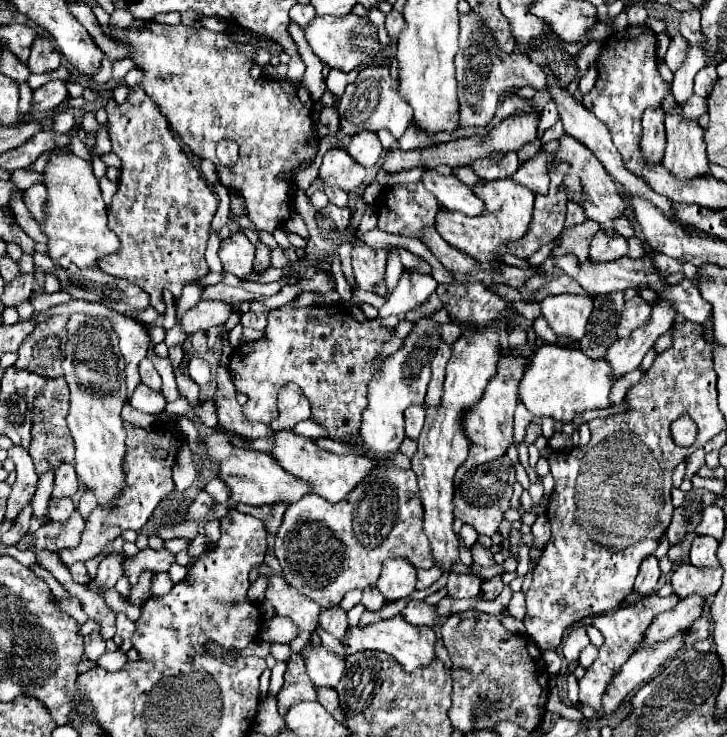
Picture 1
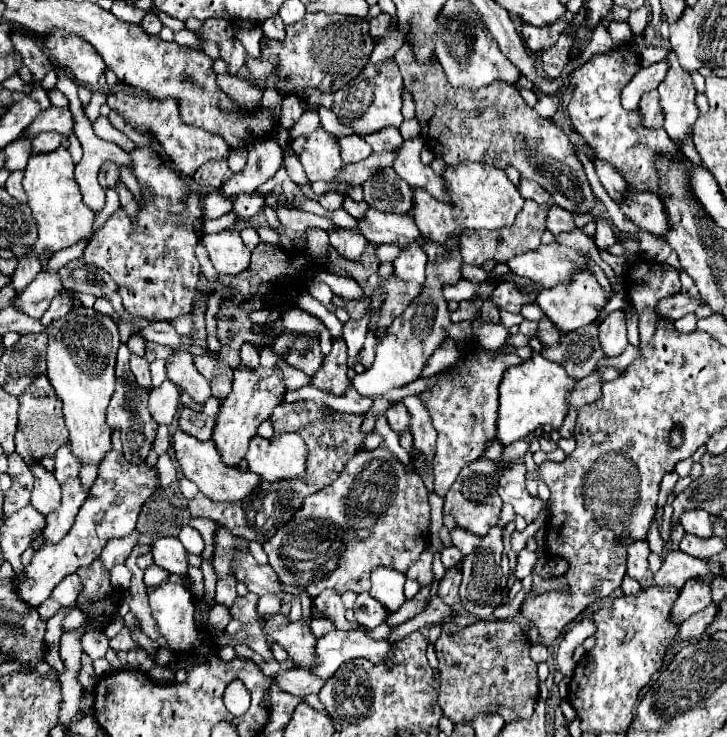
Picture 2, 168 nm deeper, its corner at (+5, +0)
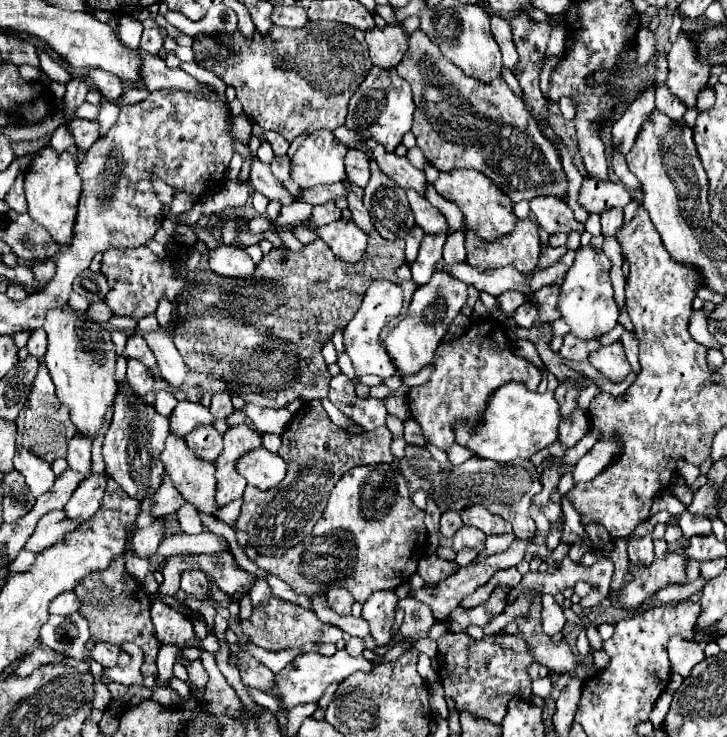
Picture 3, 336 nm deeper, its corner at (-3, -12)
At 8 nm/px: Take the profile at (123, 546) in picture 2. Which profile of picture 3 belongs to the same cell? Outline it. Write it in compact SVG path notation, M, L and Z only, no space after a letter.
M157 520L151 526L147 526L143 530L137 530L135 536L133 536L135 556L141 556L141 558L151 556L151 552L155 552L155 548L163 540L163 534L165 534L165 526Z

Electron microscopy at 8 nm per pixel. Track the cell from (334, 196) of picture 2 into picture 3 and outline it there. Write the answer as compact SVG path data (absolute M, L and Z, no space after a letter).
M335 202L315 206L313 212L311 212L311 222L315 226L325 226L325 224L331 224L331 222L335 222L339 218L341 218L341 210L335 206Z

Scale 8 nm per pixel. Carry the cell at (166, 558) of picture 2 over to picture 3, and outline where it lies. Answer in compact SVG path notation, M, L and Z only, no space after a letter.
M185 572L181 576L181 590L197 600L211 598L211 584L203 572Z

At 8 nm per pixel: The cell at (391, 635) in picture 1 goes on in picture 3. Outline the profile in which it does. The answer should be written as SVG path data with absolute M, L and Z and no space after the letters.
M337 650L335 656L331 658L325 658L317 652L303 652L301 656L297 656L291 664L287 664L279 676L275 676L275 684L271 688L273 696L277 696L281 700L281 706L285 710L291 710L293 706L297 704L307 704L307 702L317 702L323 694L325 694L325 688L331 686L331 684L339 684L343 682L349 674L357 672L357 670L363 670L363 672L371 672L371 662L363 656L349 656L345 650Z

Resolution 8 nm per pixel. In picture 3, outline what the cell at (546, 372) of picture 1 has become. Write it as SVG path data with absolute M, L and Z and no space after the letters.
M507 382L499 386L495 392L491 392L487 408L477 426L469 428L469 424L455 422L453 434L455 442L469 448L477 458L489 458L505 464L515 458L531 458L541 448L553 444L557 440L559 420L559 406L553 392L529 392L519 382Z

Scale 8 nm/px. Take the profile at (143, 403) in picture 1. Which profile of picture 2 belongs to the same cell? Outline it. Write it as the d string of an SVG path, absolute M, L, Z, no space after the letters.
M161 384L149 392L147 408L157 424L171 424L179 408L179 392L175 384Z

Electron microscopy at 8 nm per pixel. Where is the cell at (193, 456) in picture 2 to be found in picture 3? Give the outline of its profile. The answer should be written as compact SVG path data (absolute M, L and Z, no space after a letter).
M169 432L167 440L165 440L165 448L159 454L159 460L165 466L165 474L173 480L173 486L179 490L179 494L193 504L199 512L207 512L207 514L215 514L215 466L207 460L197 458L193 452L189 452L187 444L183 438L175 436L173 432Z

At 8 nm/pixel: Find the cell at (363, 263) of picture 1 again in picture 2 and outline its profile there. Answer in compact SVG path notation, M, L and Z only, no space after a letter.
M345 228L331 230L329 240L331 240L331 246L337 250L337 254L343 256L345 260L351 260L351 262L355 262L363 254L365 246L369 244L363 234L351 232L351 230L345 230Z

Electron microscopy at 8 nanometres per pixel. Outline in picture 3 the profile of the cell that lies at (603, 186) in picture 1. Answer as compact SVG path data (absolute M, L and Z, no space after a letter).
M415 30L409 36L409 50L407 56L395 66L397 74L411 84L415 114L413 114L413 128L411 132L417 138L417 146L421 148L425 160L441 172L449 172L455 168L473 168L487 178L495 186L503 190L503 194L511 202L531 200L537 196L567 196L567 178L561 168L559 154L555 146L541 134L537 122L531 118L529 110L525 108L523 100L511 92L511 88L501 80L481 82L471 76L465 76L461 68L451 64L421 30Z

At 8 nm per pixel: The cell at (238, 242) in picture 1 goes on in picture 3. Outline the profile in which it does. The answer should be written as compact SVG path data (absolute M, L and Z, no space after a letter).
M217 246L207 254L209 268L227 278L249 278L255 270L251 256L239 246Z

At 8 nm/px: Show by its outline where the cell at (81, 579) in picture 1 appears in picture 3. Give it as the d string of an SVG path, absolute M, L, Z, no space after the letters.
M63 592L59 594L51 606L49 606L49 614L75 614L79 610L79 600L73 596L73 592Z

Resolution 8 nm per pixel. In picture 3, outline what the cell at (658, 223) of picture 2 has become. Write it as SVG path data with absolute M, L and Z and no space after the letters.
M587 176L581 184L579 190L579 206L583 206L587 212L603 212L607 208L619 206L623 208L633 196L627 192L627 188L623 184L613 184L613 182L603 182L597 178Z

